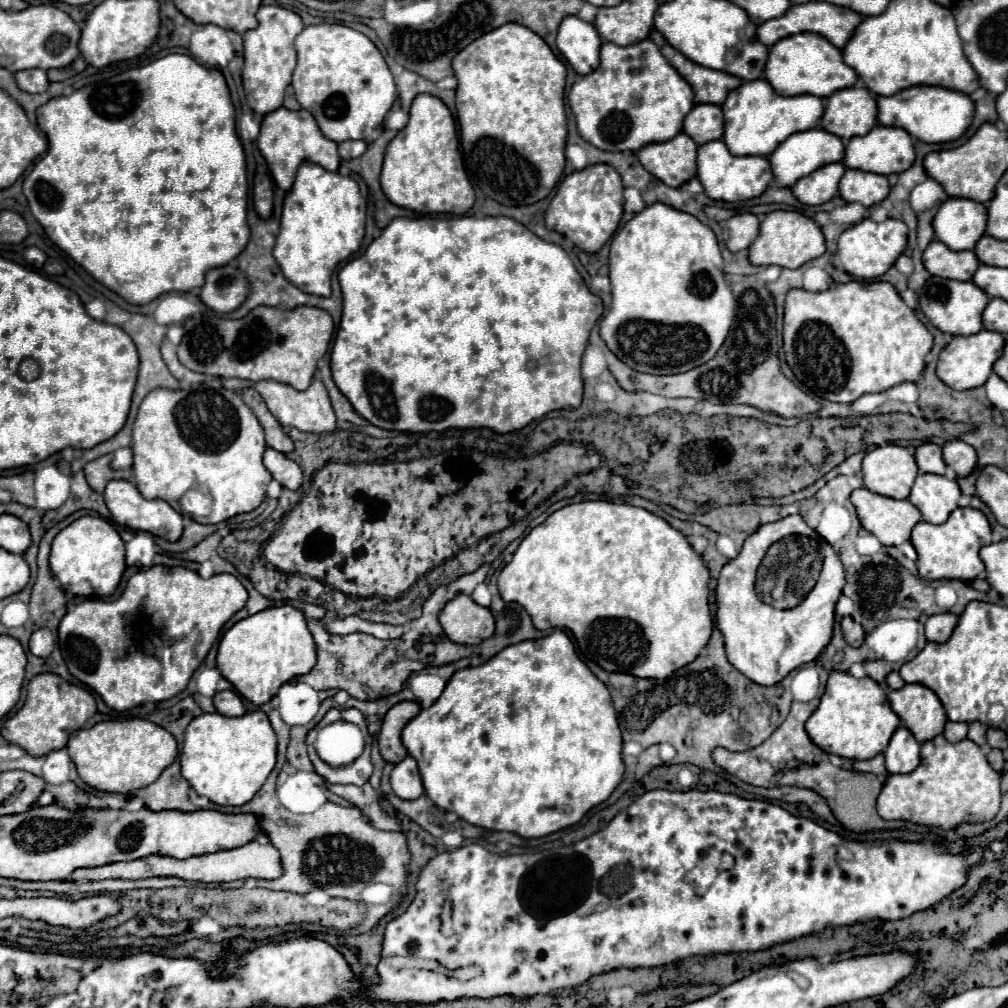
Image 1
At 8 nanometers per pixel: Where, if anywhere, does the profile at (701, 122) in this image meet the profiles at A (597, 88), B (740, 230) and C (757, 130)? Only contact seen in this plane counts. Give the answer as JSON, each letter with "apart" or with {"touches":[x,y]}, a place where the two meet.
{"A":{"touches":[685,117]},"B":"apart","C":{"touches":[724,121]}}

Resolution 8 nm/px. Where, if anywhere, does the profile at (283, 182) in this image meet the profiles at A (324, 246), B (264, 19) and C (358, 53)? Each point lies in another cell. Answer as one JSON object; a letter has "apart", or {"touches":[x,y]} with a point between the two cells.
{"A":{"touches":[315,163]},"B":{"touches":[273,110]},"C":{"touches":[319,126]}}

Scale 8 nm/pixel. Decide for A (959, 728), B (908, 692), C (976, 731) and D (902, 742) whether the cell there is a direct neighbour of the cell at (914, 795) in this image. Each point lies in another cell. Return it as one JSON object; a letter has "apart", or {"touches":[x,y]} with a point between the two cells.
{"A":{"touches":[952,741]},"B":{"touches":[931,738]},"C":{"touches":[975,743]},"D":{"touches":[915,768]}}

